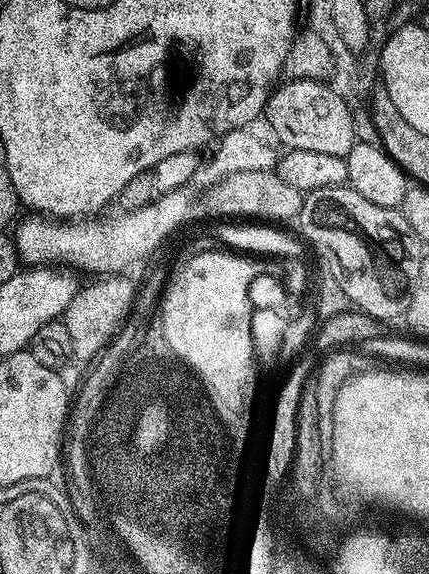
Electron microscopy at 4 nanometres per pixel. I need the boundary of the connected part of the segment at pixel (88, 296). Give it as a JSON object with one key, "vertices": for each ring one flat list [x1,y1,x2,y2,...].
{"vertices":[[118,274,99,276,88,282,91,282,88,286,80,285,76,289,75,295,62,312,61,320,65,324,65,332,69,332,71,358,74,361,90,363,99,358,130,317,135,295,124,277]]}

